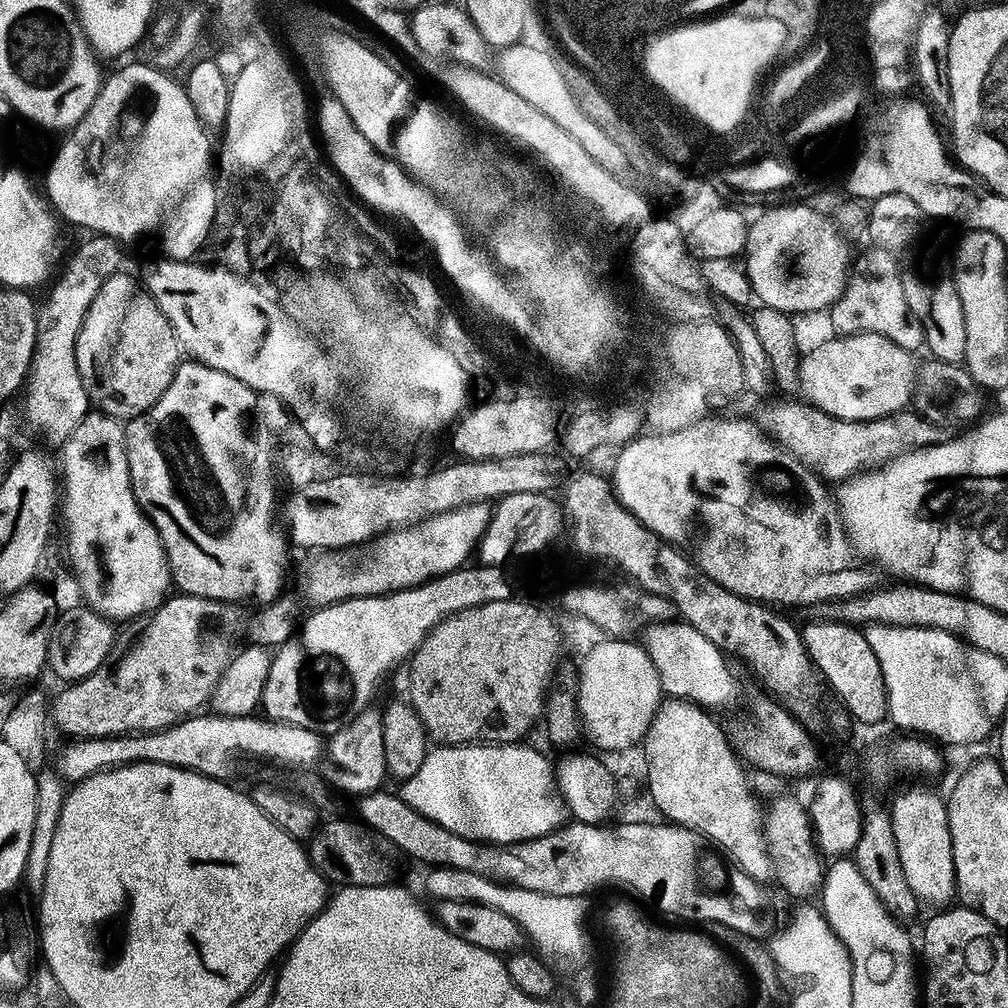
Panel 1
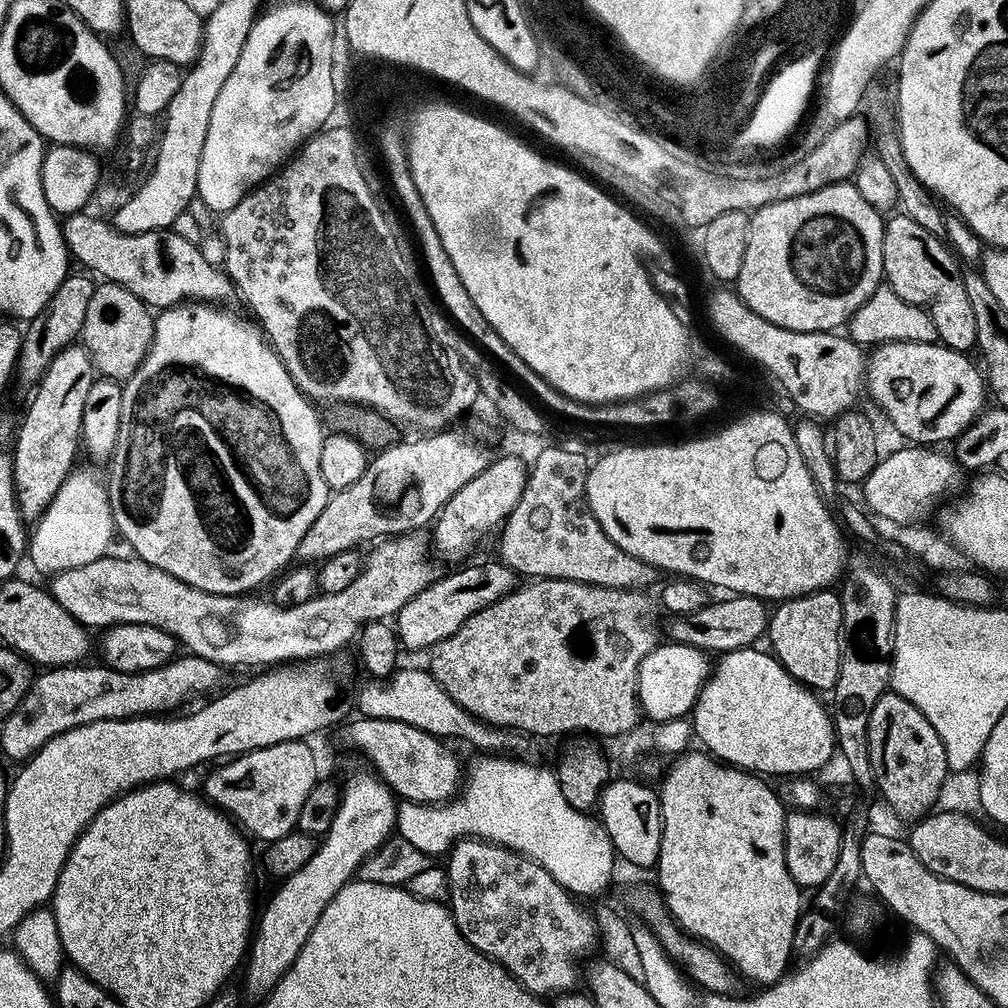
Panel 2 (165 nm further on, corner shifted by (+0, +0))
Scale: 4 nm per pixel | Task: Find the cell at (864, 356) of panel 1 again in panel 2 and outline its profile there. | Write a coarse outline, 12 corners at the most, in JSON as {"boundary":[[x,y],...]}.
{"boundary":[[877,344],[866,392],[905,441],[955,441],[986,407],[969,357]]}

